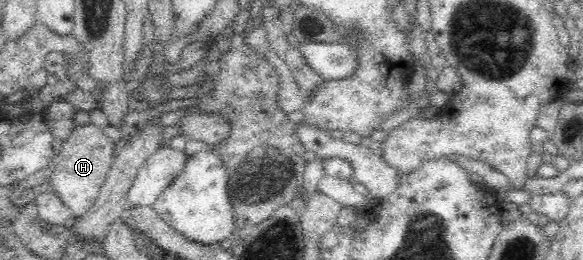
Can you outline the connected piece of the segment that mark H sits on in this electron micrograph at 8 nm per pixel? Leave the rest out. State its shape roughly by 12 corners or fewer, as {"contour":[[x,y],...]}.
{"contour":[[78,125],[53,155],[51,191],[75,218],[99,197],[114,142]]}

